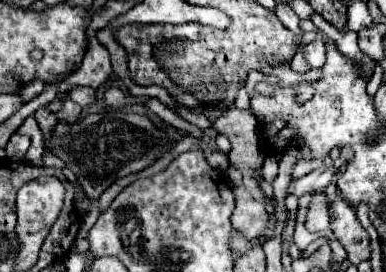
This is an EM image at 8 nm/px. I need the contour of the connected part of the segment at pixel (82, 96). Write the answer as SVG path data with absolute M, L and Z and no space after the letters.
M75 87L69 95L81 107L89 107L97 101L97 89L93 89L93 87Z

